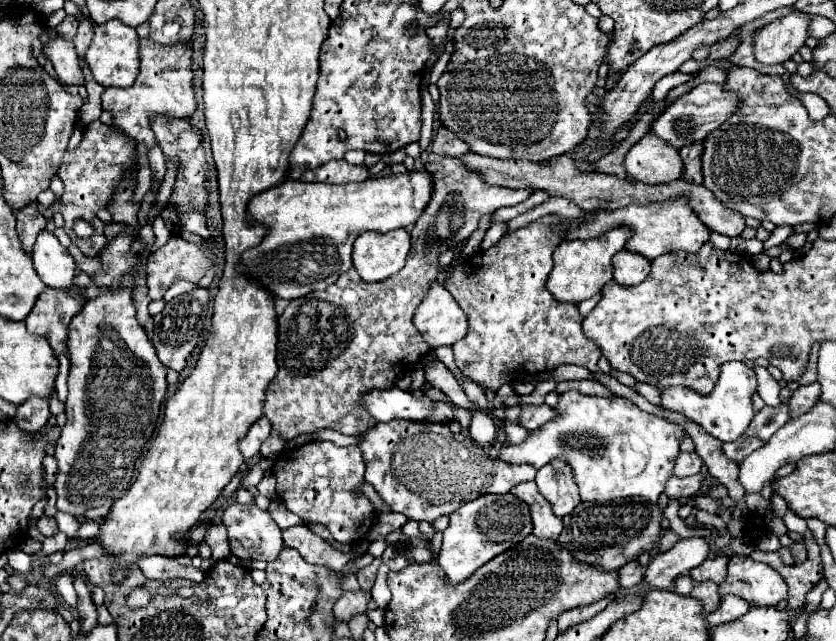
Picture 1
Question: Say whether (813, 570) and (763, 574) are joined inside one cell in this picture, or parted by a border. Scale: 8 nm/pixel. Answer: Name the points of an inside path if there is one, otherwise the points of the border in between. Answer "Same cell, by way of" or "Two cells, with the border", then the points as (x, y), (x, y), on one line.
Two cells, with the border (750, 556), (754, 560), (768, 563), (772, 568), (780, 572), (789, 588), (788, 599)

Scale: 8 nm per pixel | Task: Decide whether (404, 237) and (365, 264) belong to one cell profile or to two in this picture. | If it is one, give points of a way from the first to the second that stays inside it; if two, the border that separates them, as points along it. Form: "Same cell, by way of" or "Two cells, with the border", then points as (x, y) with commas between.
Same cell, by way of (385, 253)

